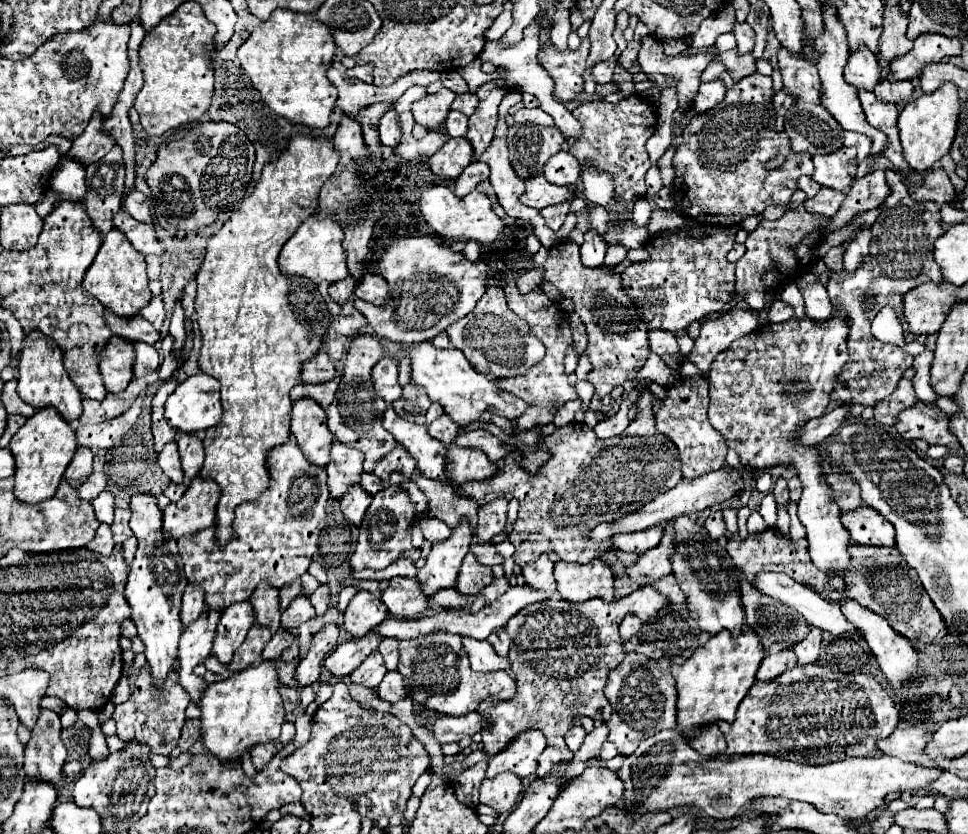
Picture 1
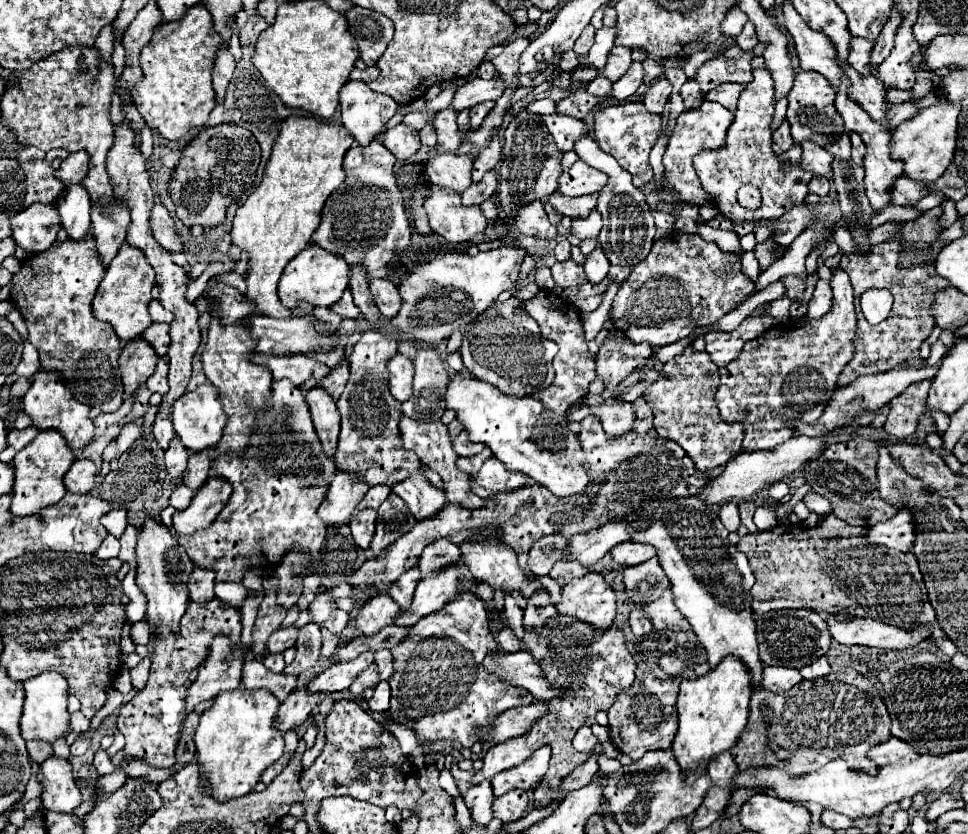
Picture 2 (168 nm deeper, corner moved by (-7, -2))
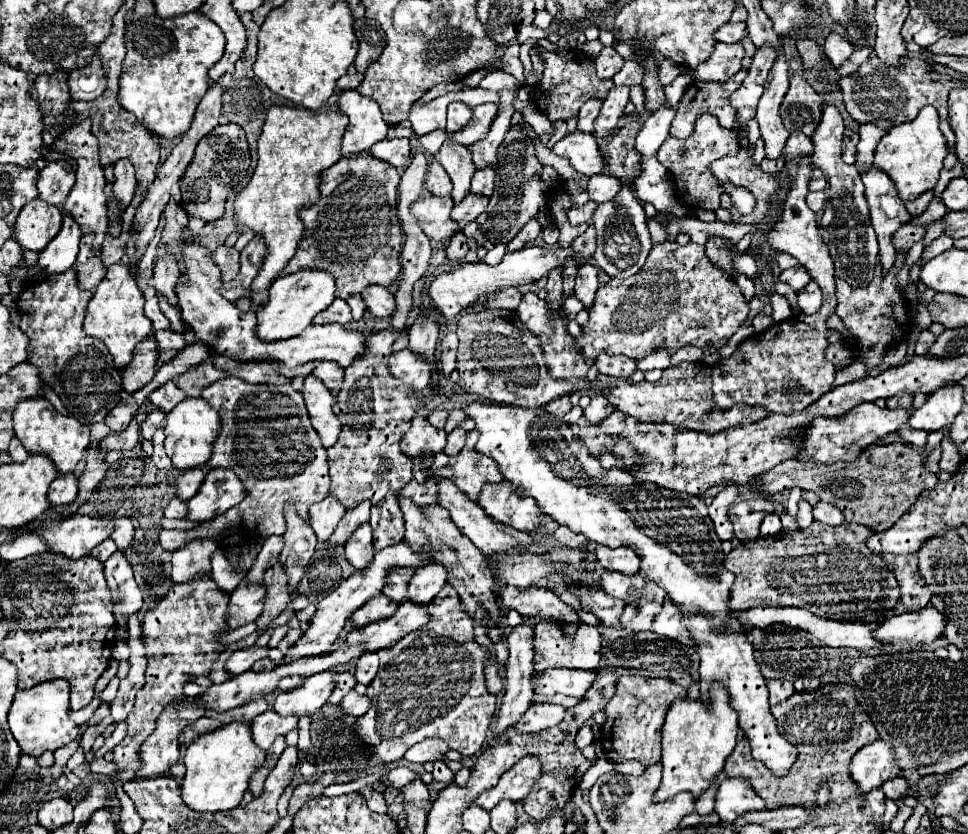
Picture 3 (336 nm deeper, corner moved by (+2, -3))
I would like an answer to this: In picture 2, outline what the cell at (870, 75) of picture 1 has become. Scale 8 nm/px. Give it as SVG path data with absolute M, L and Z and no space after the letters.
M852 37L852 45L850 45L850 53L848 53L848 65L852 65L858 73L862 75L870 75L870 51L872 51L872 41L868 39L858 39Z

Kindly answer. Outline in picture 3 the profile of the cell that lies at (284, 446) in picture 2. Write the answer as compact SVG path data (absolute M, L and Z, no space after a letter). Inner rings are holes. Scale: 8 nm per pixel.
M225 376L211 386L203 388L201 394L221 416L221 432L217 440L213 442L213 454L207 460L207 468L229 468L237 474L237 478L245 484L247 496L233 508L229 508L225 514L201 522L193 530L161 530L159 542L165 550L175 552L183 548L185 544L193 540L215 540L223 542L227 536L239 534L241 538L267 538L271 534L283 534L285 532L285 506L293 506L299 516L309 522L309 506L323 500L329 492L329 476L327 476L327 452L323 444L319 442L319 436L315 434L309 414L303 402L301 392L295 392L291 384L283 386L269 386L269 384L249 384L235 376ZM267 410L291 410L289 416L267 416Z

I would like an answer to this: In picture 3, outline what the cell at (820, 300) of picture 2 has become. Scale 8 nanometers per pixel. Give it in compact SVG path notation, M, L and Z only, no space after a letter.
M811 280L803 290L797 292L797 298L799 298L799 308L803 310L803 314L815 314L821 306L821 290L817 282Z

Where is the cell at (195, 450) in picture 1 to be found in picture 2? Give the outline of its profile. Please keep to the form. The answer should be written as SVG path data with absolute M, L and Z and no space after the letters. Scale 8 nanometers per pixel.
M208 451L192 453L190 461L188 461L188 469L182 475L182 483L186 487L190 487L192 491L198 491L206 483L208 473L210 473L210 455L208 455Z

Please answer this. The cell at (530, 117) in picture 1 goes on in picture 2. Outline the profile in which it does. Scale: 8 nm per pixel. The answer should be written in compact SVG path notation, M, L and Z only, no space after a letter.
M546 115L542 117L548 131L552 133L556 147L566 153L566 151L574 151L574 143L576 137L586 137L590 133L590 127L574 117L566 117L566 115Z

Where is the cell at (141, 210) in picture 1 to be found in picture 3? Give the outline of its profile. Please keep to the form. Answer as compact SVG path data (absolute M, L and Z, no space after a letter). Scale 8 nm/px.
M167 252L165 256L161 256L155 266L153 266L153 286L167 294L167 298L171 298L171 302L177 304L177 296L175 296L175 284L179 278L179 268L177 268L177 260L171 252Z

